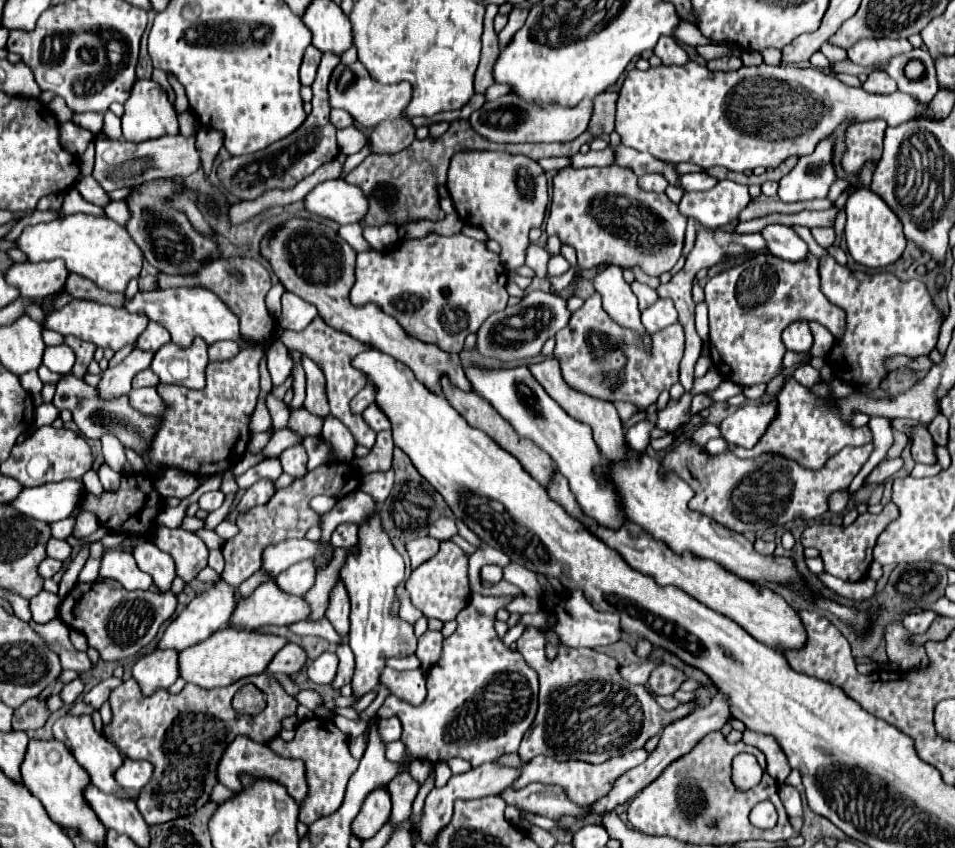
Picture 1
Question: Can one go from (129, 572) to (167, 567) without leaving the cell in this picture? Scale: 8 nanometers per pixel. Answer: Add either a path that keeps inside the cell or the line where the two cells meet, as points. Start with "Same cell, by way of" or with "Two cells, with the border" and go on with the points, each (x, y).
Two cells, with the border (132, 553), (139, 569), (153, 578), (153, 585)

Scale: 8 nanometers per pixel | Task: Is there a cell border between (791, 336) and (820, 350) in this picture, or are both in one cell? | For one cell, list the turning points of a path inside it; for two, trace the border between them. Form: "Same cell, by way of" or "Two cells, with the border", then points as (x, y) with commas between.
Two cells, with the border (808, 323), (809, 327), (811, 328), (811, 333), (814, 339), (813, 346), (811, 347), (809, 353)

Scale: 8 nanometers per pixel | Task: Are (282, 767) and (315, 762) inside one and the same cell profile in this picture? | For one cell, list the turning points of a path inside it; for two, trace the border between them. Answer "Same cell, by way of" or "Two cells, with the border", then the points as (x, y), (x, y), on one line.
Two cells, with the border (269, 744), (269, 747), (277, 755), (302, 759), (305, 762), (309, 794), (307, 799), (305, 799), (304, 806), (299, 809)

